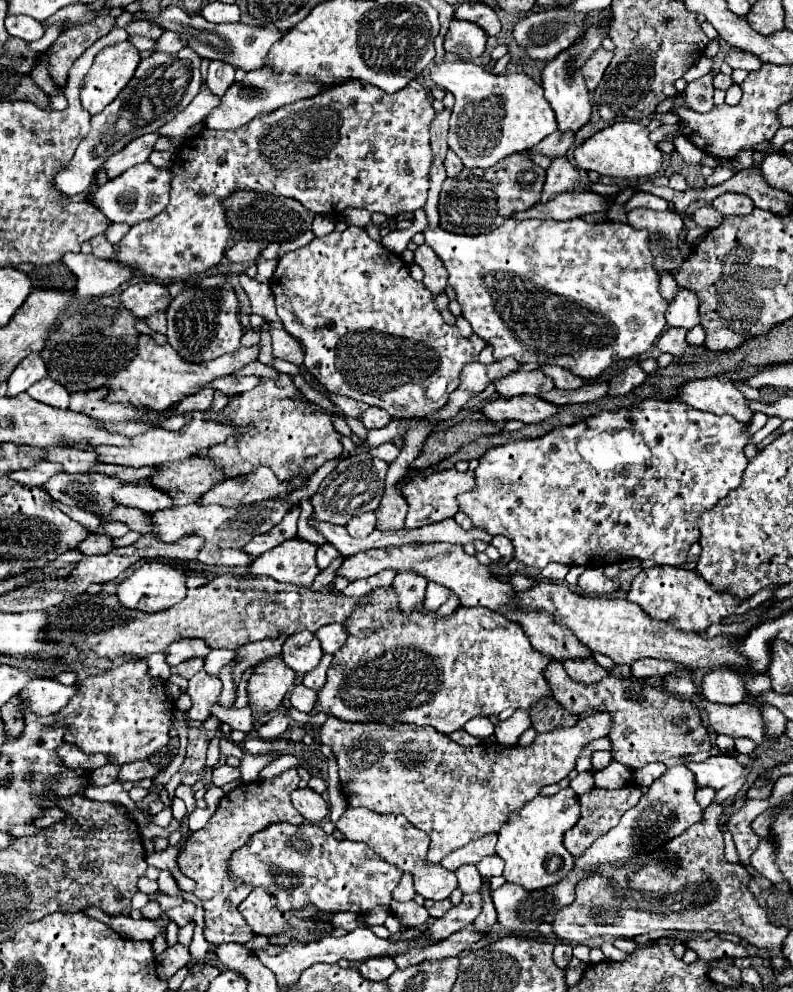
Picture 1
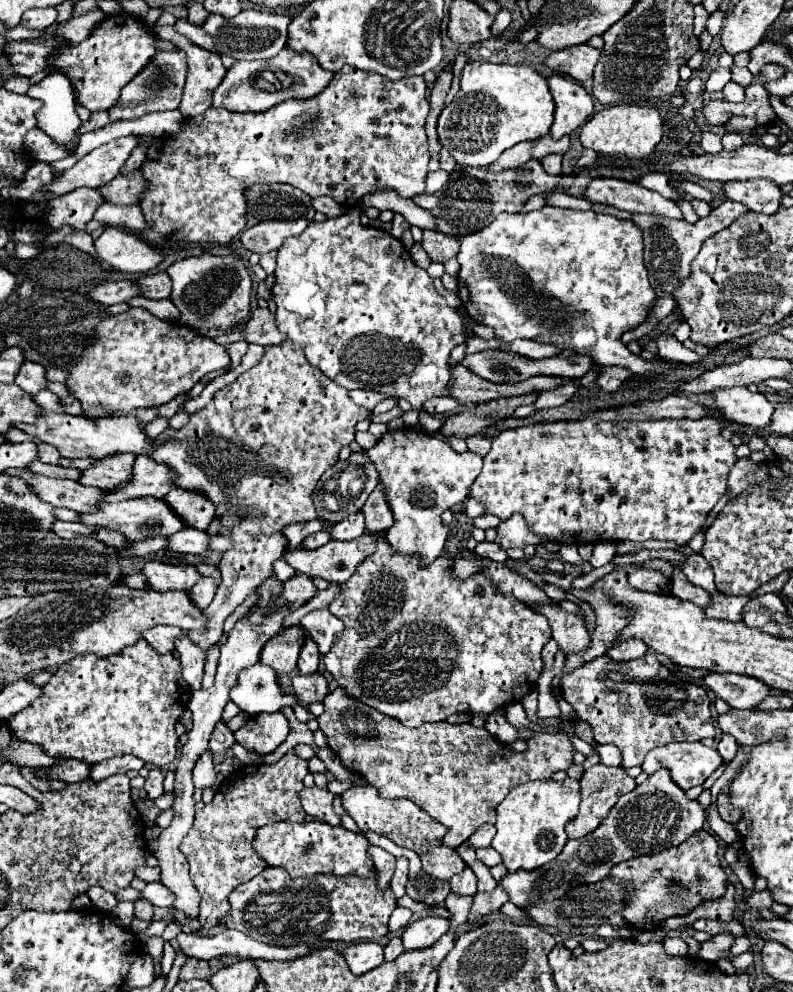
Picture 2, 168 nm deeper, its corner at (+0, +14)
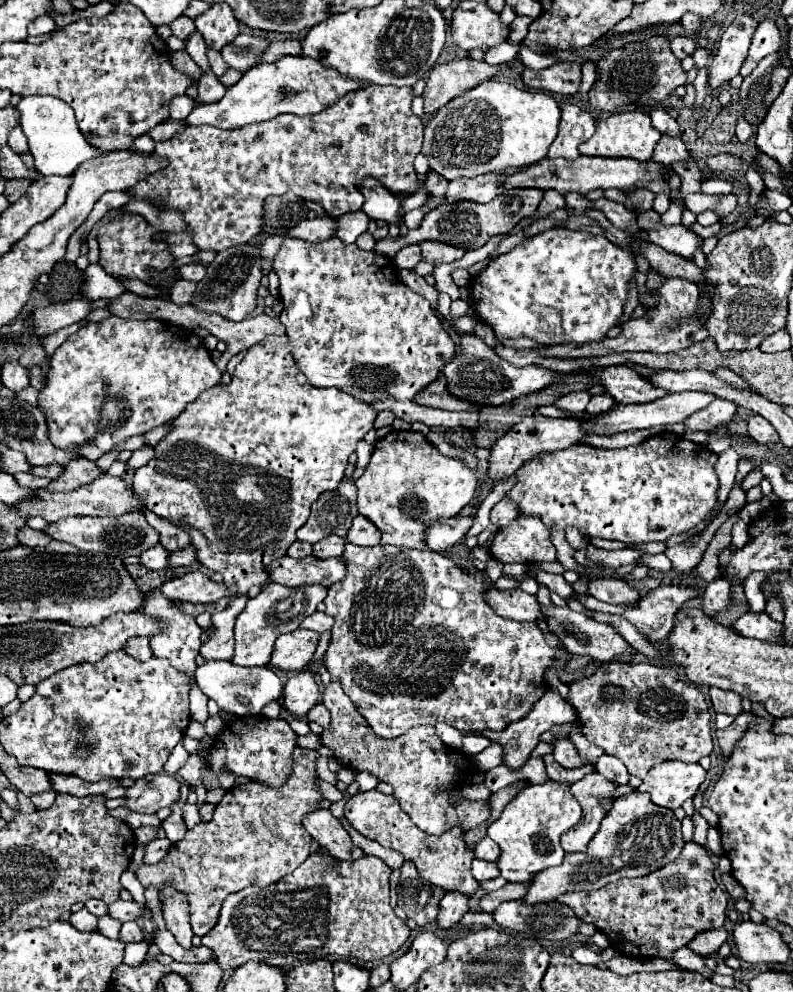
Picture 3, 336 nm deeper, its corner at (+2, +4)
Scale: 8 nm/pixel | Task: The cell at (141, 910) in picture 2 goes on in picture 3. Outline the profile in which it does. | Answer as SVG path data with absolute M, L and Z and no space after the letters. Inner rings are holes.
M126 922L126 924L122 924L122 928L120 928L120 940L122 940L124 944L140 942L142 938L144 938L144 932L142 932L142 928L138 926L138 922Z

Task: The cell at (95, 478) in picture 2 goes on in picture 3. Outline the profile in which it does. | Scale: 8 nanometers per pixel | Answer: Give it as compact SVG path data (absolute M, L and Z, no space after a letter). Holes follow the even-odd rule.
M70 460L70 464L64 464L62 474L52 480L46 490L48 492L62 492L62 490L76 490L92 480L96 480L102 472L98 466L90 460Z

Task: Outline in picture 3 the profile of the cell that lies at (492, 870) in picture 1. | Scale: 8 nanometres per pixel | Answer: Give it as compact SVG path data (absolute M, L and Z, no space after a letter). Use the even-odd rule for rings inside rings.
M474 860L472 862L472 874L478 882L484 882L484 880L492 880L492 878L498 878L500 876L500 870L498 870L498 864L496 862L486 862L486 860Z

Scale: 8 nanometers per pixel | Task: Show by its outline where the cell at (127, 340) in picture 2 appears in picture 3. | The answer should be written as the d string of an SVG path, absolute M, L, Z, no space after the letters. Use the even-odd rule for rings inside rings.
M110 316L96 324L82 326L52 354L46 386L38 396L38 406L46 416L50 442L56 448L70 450L74 458L96 462L130 436L146 434L156 426L176 420L186 404L194 402L204 390L220 384L222 378L210 352L200 342L194 344L190 338L198 336L192 330L162 324L160 320L124 320Z

